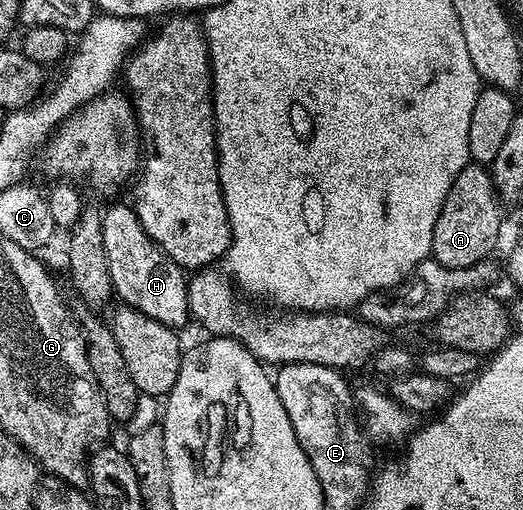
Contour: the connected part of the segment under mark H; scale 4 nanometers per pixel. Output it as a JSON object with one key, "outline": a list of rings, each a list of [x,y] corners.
{"outline":[[[133,204],[114,205],[102,213],[104,223],[104,255],[108,255],[108,271],[112,275],[117,300],[136,311],[156,319],[175,331],[191,320],[188,307],[187,274],[151,239],[140,223]]]}

